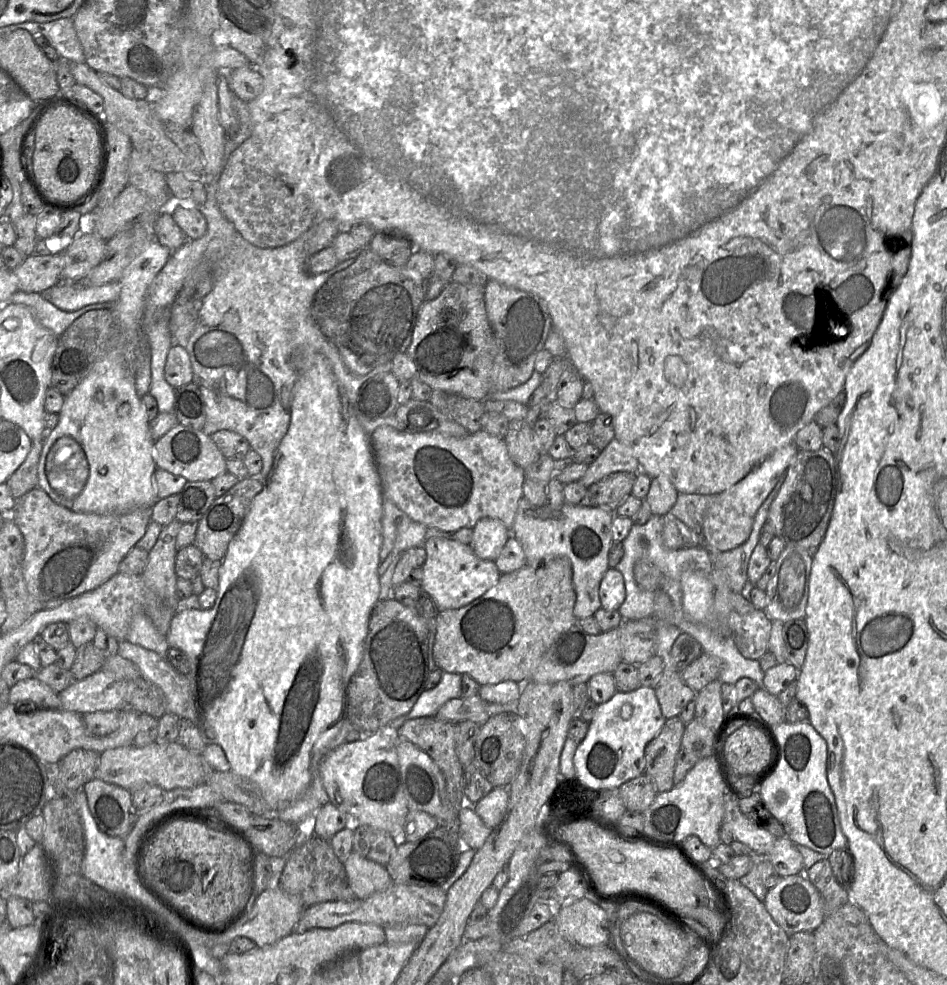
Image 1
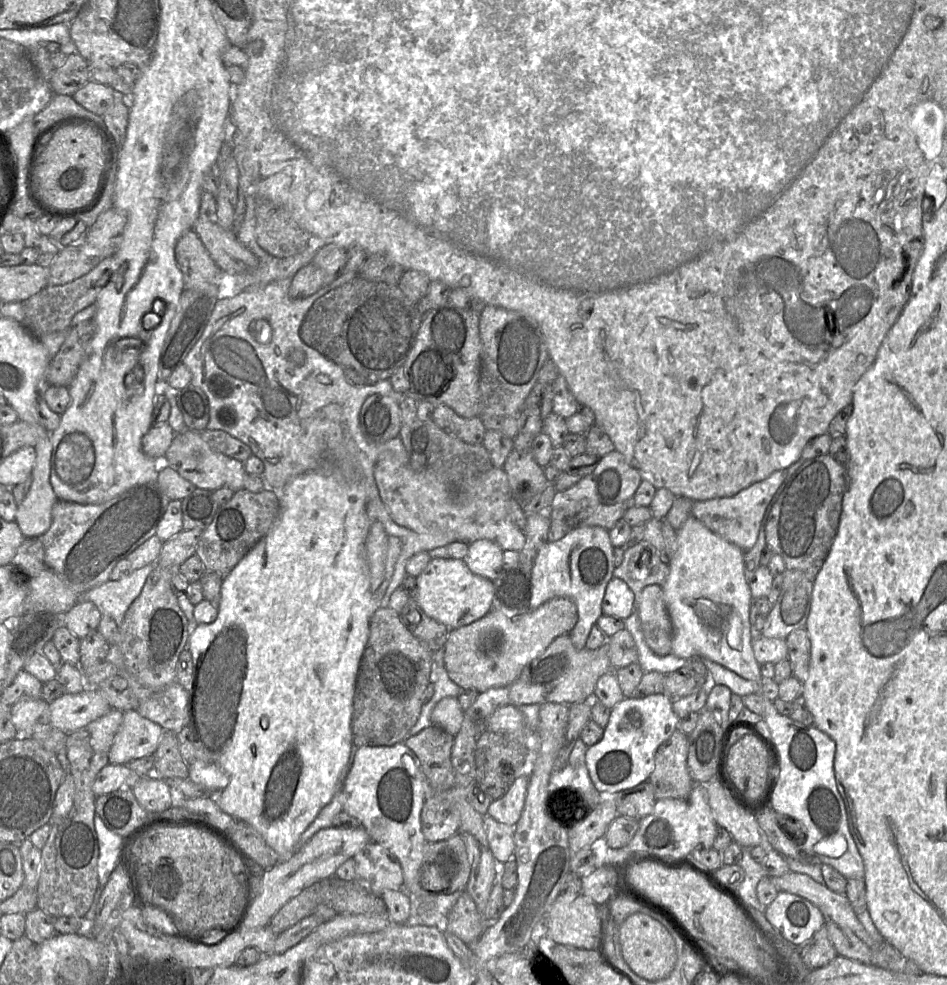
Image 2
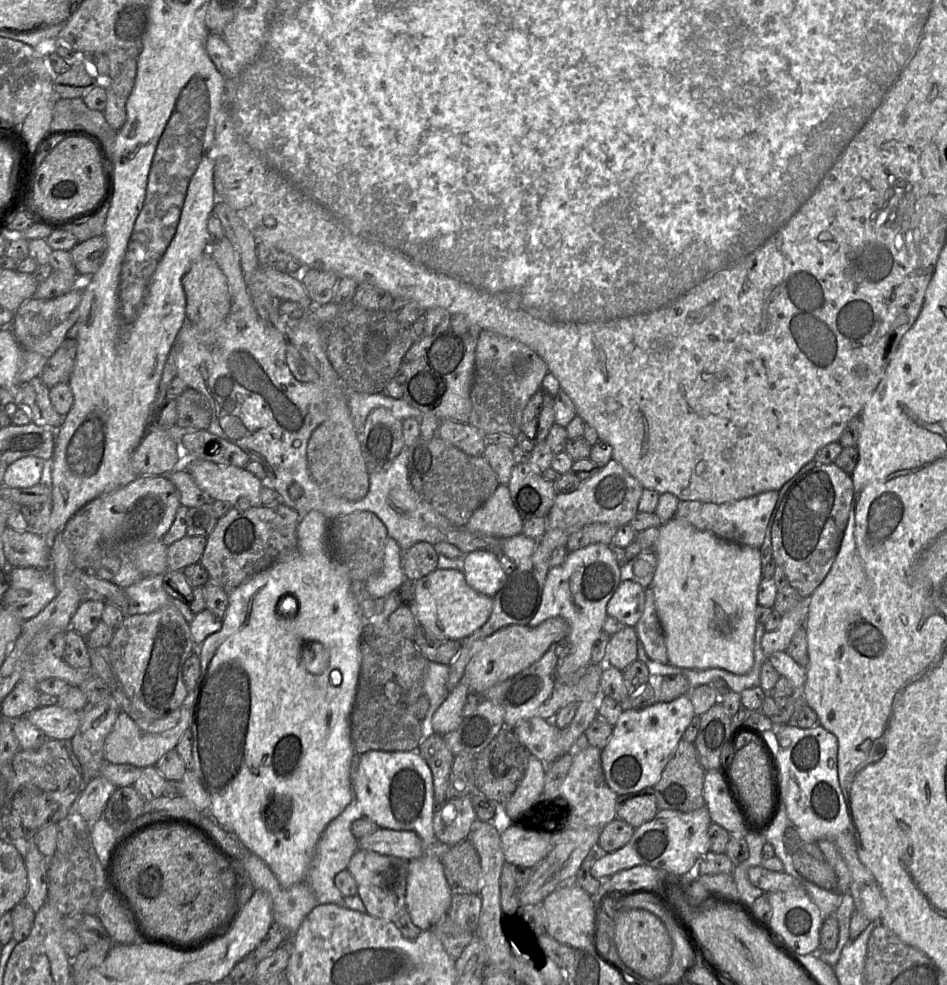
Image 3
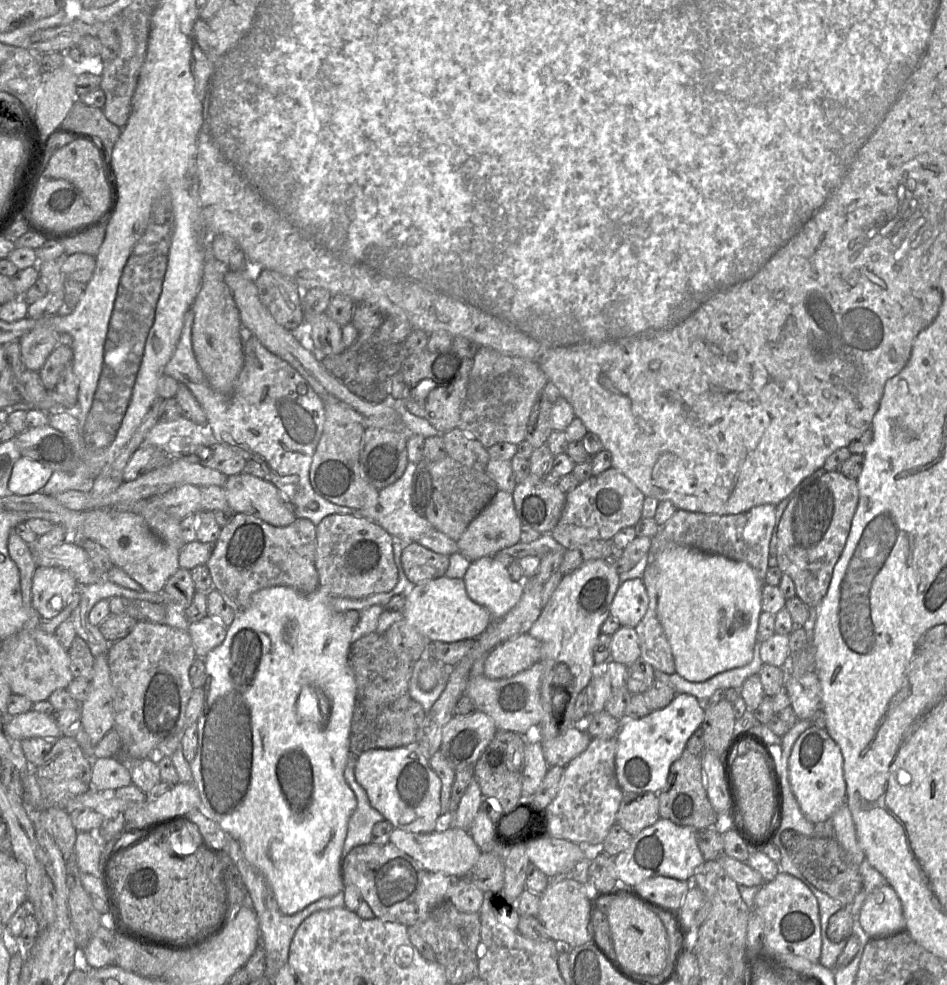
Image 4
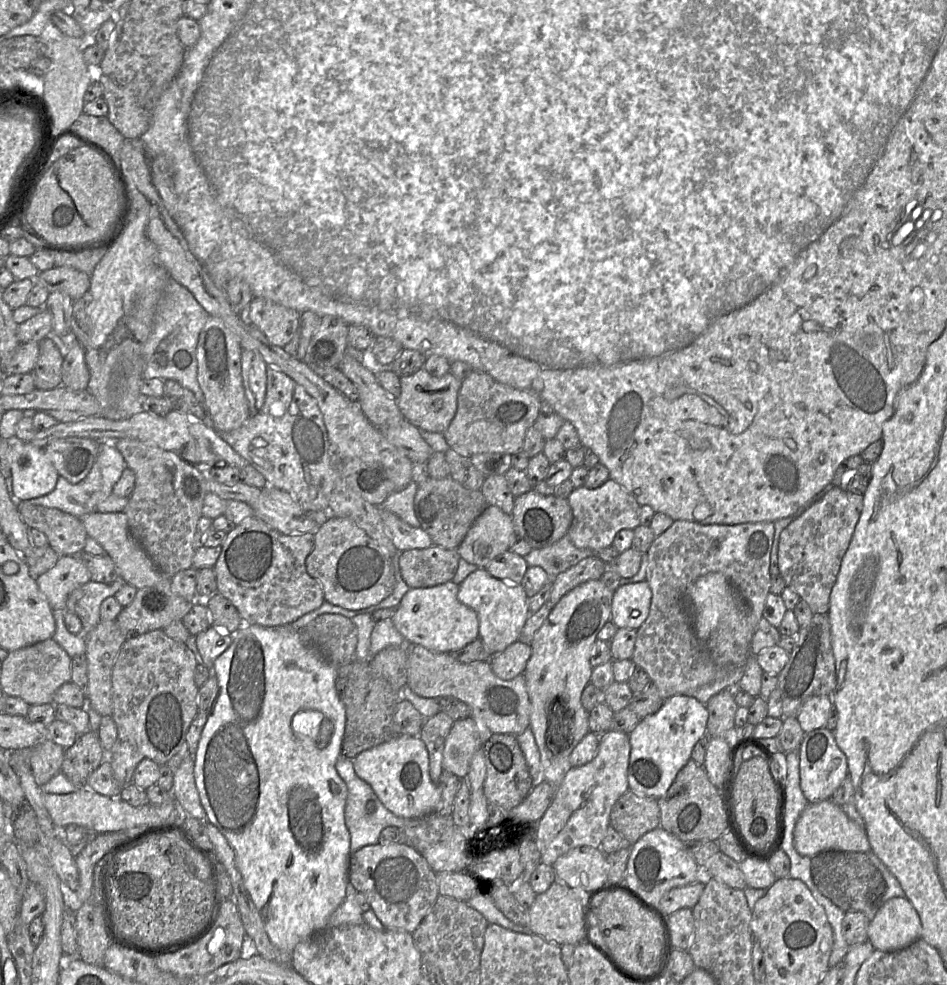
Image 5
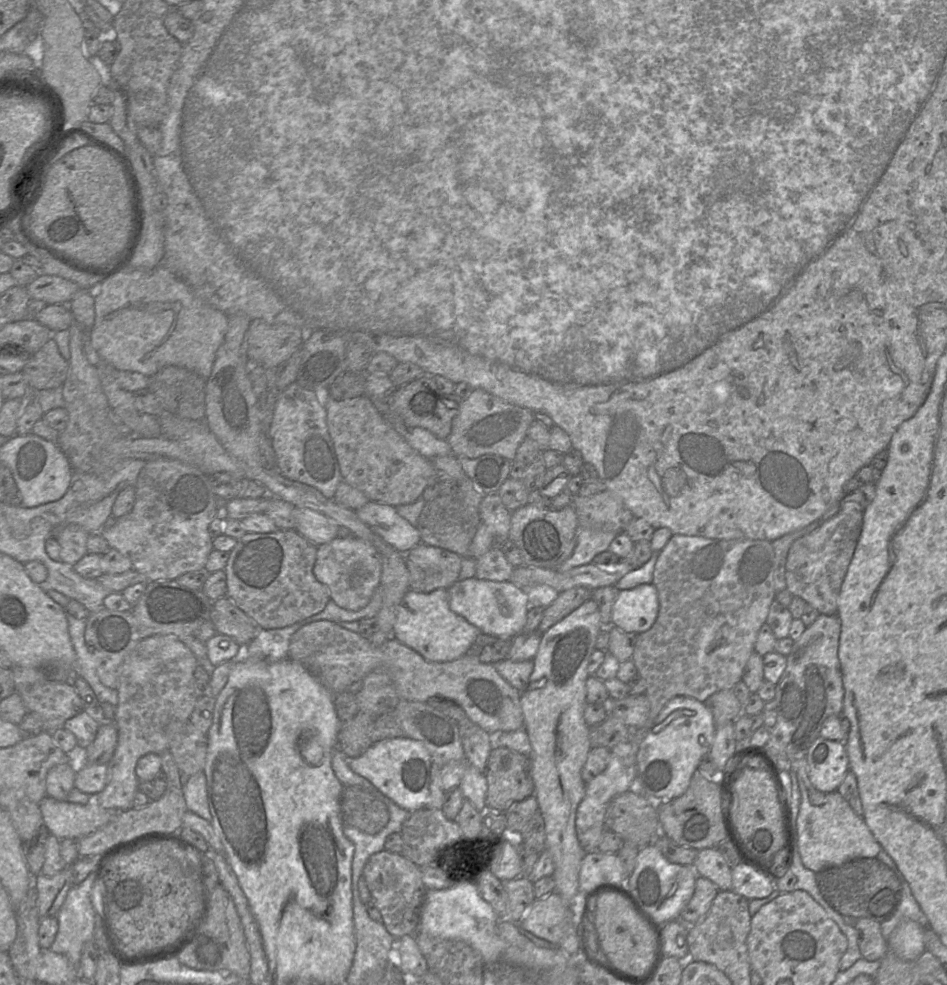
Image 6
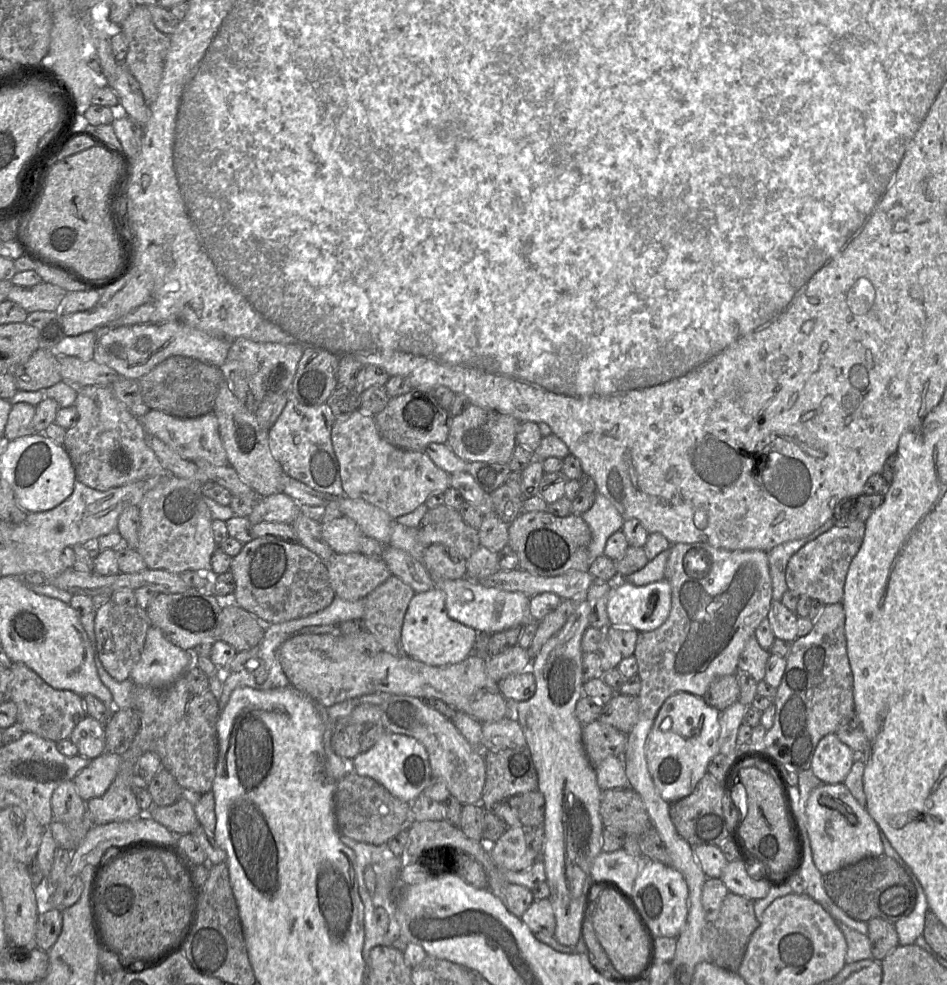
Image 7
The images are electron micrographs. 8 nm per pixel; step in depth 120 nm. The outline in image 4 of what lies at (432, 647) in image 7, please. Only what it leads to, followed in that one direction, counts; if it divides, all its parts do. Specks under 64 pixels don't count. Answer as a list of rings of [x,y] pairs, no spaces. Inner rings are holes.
[[[442,576],[413,585],[406,594],[403,619],[413,626],[427,641],[456,642],[476,639],[492,623],[488,610],[468,596],[465,583],[460,578]]]

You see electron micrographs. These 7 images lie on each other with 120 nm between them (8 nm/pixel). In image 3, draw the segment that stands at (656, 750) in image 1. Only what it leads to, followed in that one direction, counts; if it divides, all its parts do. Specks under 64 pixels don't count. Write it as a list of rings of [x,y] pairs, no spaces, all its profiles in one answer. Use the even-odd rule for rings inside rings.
[[[681,739],[674,755],[666,764],[660,780],[653,786],[658,809],[692,812],[705,807],[703,785],[706,771],[701,766],[693,743]]]

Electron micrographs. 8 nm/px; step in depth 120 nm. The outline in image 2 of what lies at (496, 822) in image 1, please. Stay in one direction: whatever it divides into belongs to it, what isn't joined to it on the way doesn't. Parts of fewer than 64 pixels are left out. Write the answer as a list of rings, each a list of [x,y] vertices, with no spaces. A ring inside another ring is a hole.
[[[530,774],[518,777],[509,791],[491,803],[487,814],[496,821],[515,827],[521,818],[529,786]]]

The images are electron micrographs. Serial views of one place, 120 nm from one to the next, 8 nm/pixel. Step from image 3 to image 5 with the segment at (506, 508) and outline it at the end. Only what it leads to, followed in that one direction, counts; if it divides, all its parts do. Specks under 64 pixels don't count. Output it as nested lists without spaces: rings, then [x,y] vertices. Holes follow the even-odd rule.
[[[487,506],[457,548],[462,559],[479,568],[510,551],[515,540],[512,515],[497,506]]]

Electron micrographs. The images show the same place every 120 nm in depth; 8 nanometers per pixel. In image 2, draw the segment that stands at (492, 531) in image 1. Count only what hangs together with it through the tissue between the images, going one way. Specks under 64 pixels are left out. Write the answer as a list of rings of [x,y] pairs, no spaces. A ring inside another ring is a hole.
[[[481,539],[469,544],[463,560],[474,574],[495,581],[503,570],[502,557],[503,550],[495,542]]]

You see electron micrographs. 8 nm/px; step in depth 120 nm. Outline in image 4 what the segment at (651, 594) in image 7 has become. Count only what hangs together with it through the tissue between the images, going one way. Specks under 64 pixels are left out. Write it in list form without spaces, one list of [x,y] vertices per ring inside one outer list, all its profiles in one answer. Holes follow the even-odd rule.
[[[630,579],[620,584],[610,605],[610,615],[622,626],[635,628],[643,619],[649,604],[642,579]]]

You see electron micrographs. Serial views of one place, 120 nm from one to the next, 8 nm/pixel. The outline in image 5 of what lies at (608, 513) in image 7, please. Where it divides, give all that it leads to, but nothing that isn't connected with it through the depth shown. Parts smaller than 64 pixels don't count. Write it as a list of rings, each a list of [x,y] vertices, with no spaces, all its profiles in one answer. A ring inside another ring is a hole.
[[[565,536],[549,547],[532,549],[524,556],[524,559],[529,567],[539,566],[545,570],[550,578],[555,578],[581,560],[594,554],[596,553],[592,550],[575,547]]]

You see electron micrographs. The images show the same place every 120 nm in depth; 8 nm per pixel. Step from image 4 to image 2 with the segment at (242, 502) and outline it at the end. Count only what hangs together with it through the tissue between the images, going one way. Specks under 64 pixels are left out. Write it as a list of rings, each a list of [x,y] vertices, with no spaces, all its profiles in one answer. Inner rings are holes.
[[[189,429],[175,434],[160,464],[161,466],[166,465],[171,467],[196,488],[211,492],[223,487],[229,488],[233,492],[244,488],[246,471],[243,463],[213,451],[202,439],[199,432]]]

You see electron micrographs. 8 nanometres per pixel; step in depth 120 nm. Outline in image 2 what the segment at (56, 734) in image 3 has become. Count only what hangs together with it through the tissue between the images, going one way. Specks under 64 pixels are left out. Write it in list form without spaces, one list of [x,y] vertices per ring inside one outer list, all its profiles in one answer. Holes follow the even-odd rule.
[[[97,688],[63,694],[50,705],[50,724],[69,734],[108,713],[112,708]]]

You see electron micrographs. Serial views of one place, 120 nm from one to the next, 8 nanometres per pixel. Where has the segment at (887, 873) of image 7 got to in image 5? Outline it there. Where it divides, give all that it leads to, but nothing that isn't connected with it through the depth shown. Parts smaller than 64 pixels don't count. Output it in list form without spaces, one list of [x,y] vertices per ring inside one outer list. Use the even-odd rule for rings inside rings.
[[[827,851],[810,857],[814,884],[822,895],[844,912],[860,911],[870,920],[890,898],[884,899],[886,883],[880,871],[870,862],[866,853]]]

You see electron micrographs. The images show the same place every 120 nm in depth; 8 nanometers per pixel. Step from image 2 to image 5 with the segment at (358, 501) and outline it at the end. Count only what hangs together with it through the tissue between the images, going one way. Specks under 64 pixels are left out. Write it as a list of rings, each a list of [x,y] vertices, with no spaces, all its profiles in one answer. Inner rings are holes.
[[[246,624],[232,635],[230,646],[217,657],[211,671],[218,680],[219,694],[211,708],[195,753],[194,778],[200,801],[207,814],[207,821],[224,835],[234,850],[236,864],[245,888],[262,916],[271,943],[286,953],[292,953],[301,941],[317,936],[330,928],[328,920],[343,902],[348,884],[351,858],[351,838],[345,823],[348,790],[336,769],[336,762],[342,754],[342,741],[346,728],[345,706],[336,689],[338,666],[332,664],[316,646],[306,643],[302,632],[292,629],[291,626],[263,627]],[[306,710],[319,711],[330,720],[330,724],[323,719],[320,722],[313,720],[318,727],[323,728],[324,732],[326,732],[327,725],[331,728],[331,738],[324,746],[318,744],[319,737],[314,737],[300,729],[293,729],[294,715]]]

